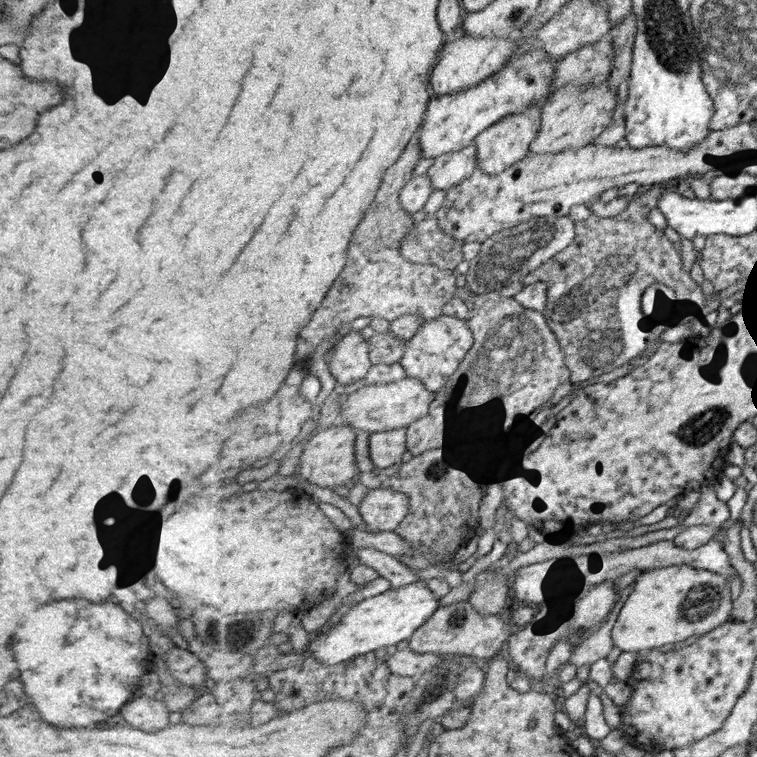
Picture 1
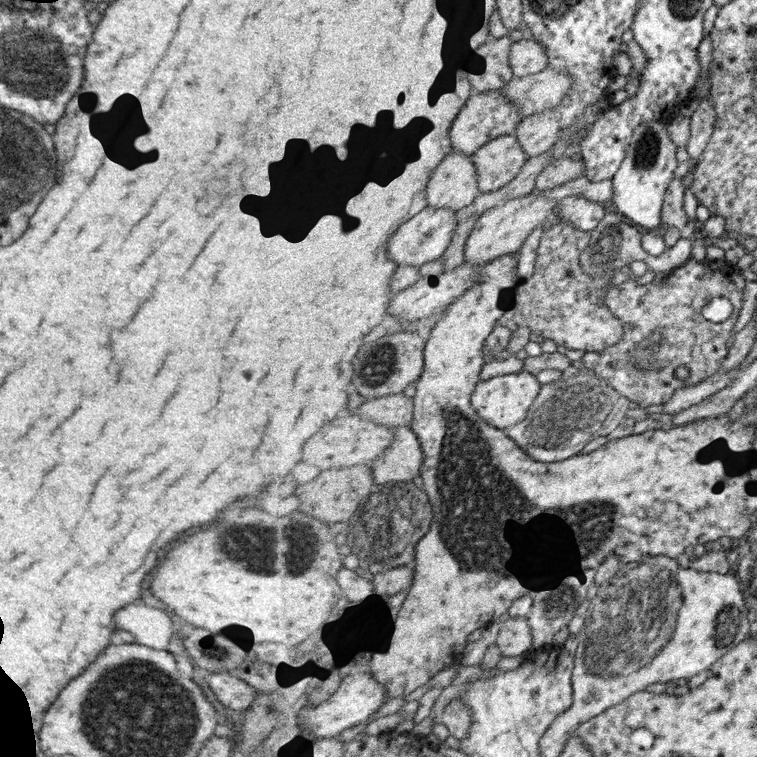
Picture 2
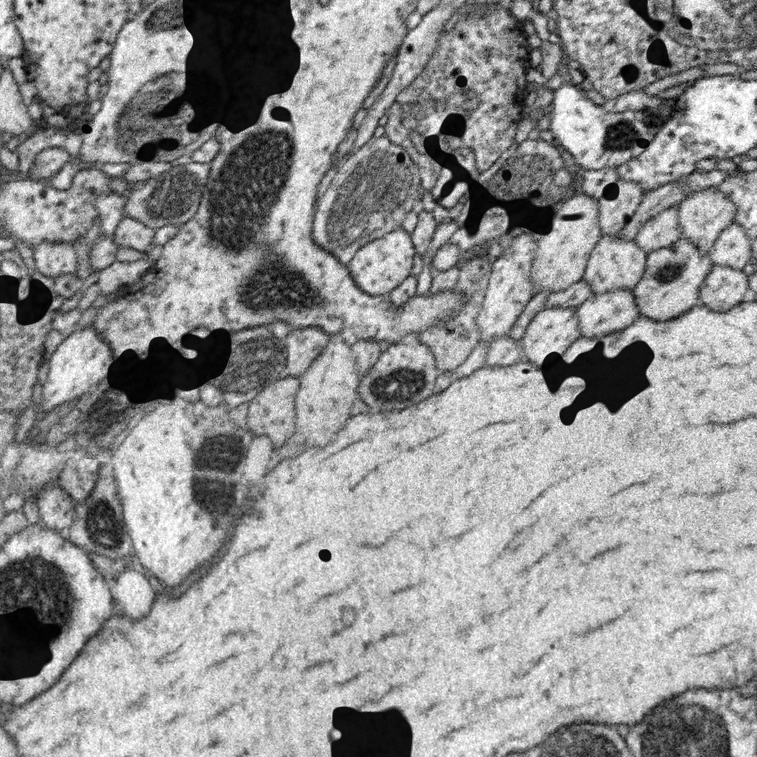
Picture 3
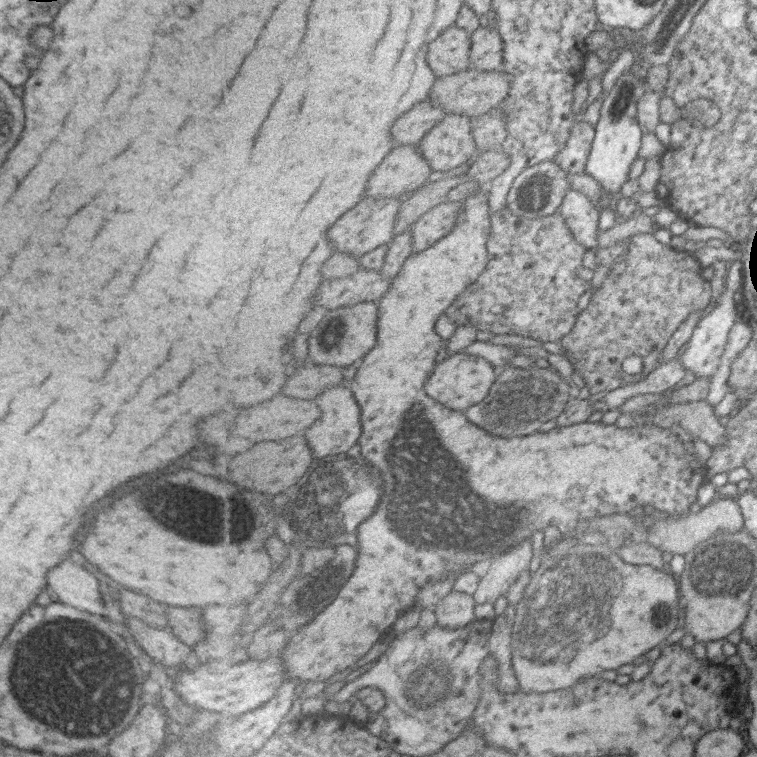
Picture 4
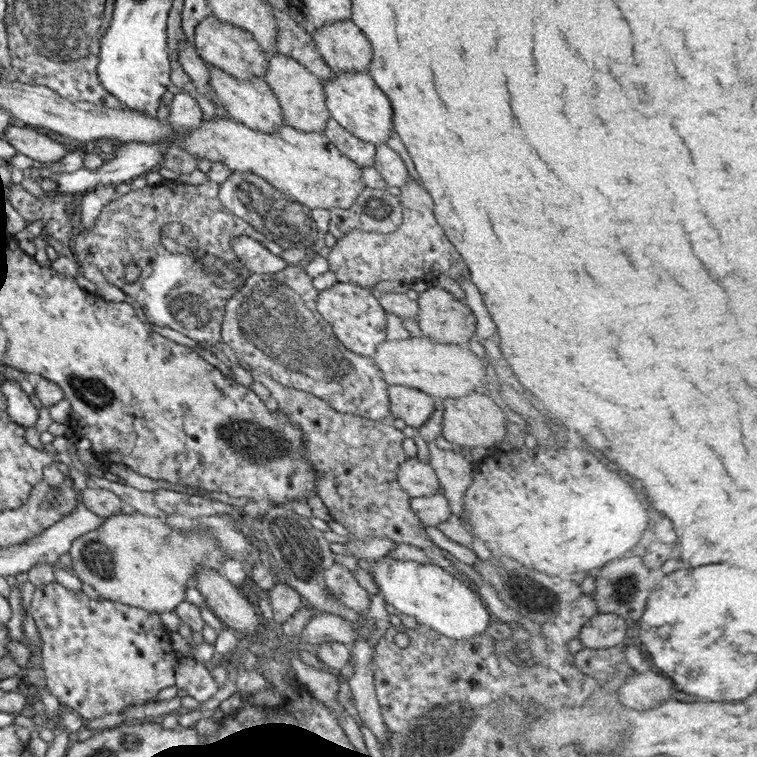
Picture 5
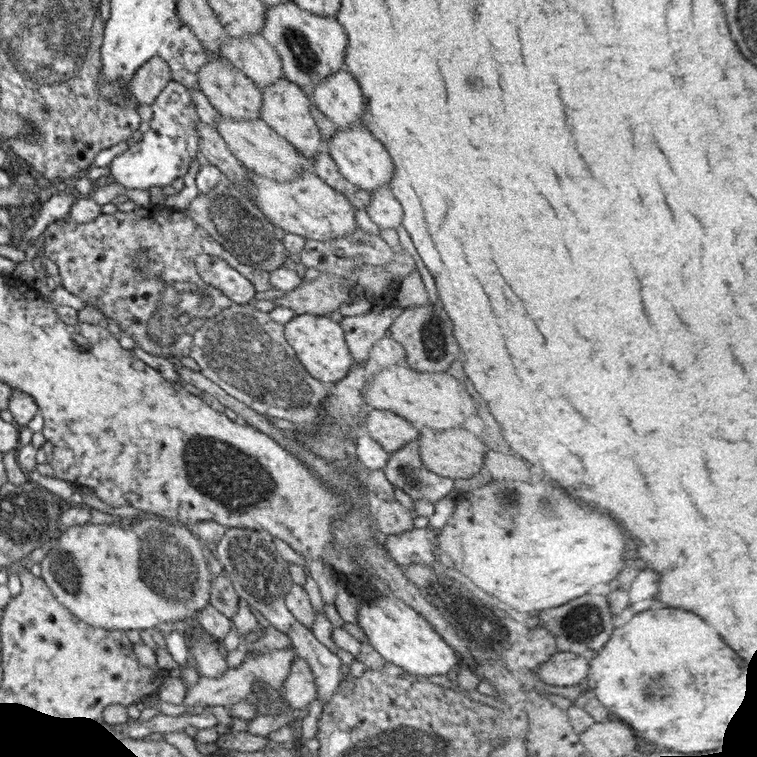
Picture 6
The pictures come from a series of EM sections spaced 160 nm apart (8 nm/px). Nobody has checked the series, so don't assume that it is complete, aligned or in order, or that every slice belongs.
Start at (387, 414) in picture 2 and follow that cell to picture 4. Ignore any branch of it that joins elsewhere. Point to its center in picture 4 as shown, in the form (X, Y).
(306, 383)

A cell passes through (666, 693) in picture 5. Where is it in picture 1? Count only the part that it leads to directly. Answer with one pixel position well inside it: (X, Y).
(146, 715)

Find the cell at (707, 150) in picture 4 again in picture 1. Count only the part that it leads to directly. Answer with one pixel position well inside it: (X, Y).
(744, 42)

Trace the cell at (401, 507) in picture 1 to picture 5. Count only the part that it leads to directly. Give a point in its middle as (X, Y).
(416, 478)

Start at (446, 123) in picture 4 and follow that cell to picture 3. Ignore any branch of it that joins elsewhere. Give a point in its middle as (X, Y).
(613, 264)

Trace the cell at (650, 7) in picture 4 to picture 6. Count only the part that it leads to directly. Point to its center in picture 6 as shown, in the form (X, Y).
(143, 23)

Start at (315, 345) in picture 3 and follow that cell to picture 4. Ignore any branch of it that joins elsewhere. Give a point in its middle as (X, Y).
(340, 428)

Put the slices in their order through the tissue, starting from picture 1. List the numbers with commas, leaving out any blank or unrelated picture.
1, 5, 6, 3, 2, 4

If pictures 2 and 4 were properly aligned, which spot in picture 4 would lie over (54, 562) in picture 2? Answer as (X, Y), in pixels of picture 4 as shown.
(0, 518)

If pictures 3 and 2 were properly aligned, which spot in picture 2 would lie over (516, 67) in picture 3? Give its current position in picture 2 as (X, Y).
(708, 277)

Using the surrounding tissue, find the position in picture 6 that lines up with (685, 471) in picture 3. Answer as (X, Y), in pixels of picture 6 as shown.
(514, 38)

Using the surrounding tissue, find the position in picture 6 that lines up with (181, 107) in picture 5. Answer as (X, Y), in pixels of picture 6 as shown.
(159, 129)

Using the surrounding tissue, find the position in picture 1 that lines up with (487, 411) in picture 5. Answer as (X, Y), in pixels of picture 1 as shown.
(299, 445)

